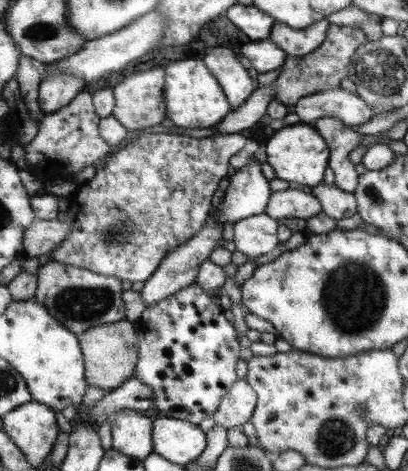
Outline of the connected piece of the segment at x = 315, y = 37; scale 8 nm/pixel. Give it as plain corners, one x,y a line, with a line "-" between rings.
325,19
303,29
291,29
286,25
276,23
272,26
267,40
283,50
286,56
309,55
323,44
329,27
330,24

